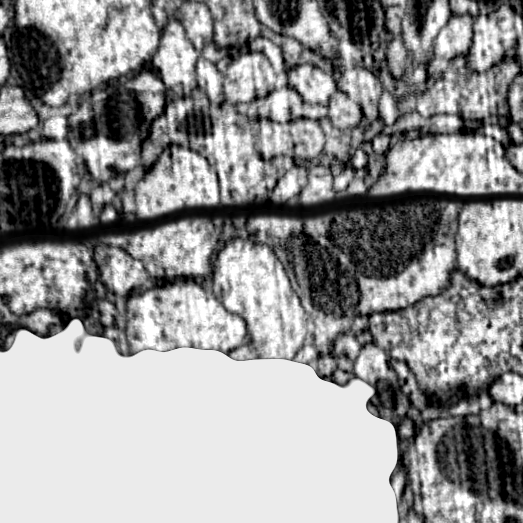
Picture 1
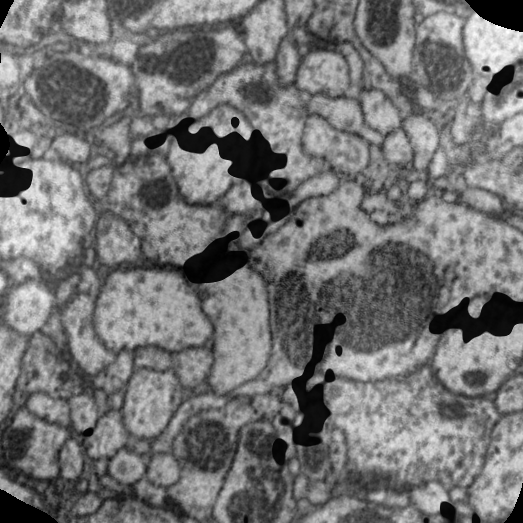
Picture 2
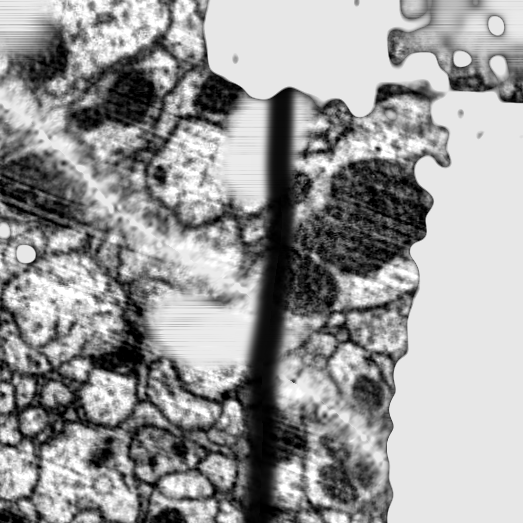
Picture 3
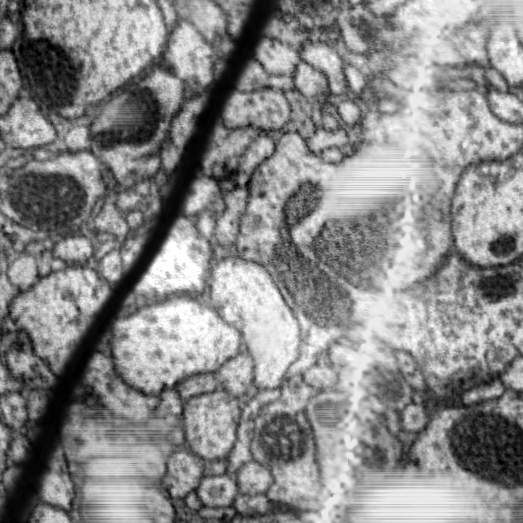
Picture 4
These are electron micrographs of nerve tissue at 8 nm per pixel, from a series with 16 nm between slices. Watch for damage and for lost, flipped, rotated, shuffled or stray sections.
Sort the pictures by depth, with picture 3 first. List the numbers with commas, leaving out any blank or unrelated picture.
3, 1, 2, 4

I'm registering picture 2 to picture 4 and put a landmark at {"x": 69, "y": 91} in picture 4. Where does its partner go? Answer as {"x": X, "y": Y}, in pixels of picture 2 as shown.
{"x": 140, "y": 7}

